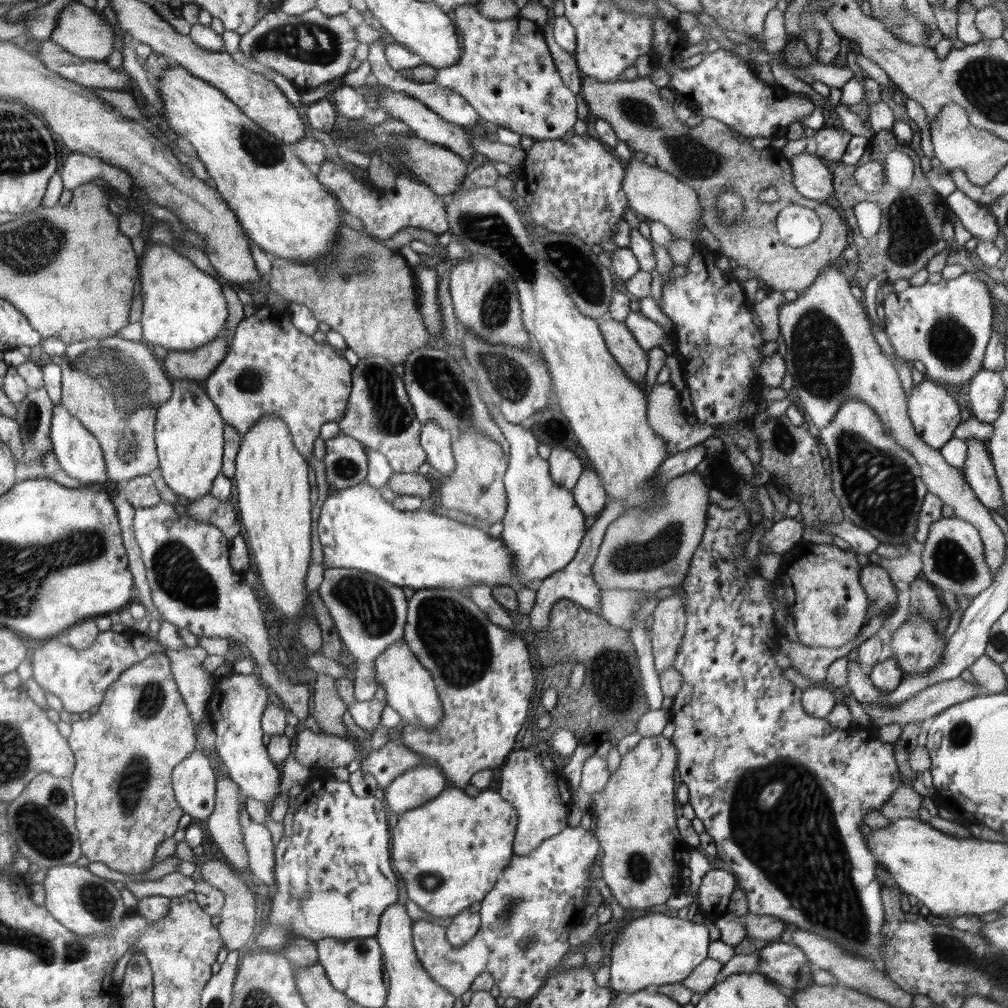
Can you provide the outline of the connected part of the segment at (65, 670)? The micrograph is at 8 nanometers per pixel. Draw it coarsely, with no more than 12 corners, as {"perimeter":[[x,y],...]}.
{"perimeter":[[100,631],[84,650],[50,638],[32,652],[38,686],[77,717],[162,644]]}

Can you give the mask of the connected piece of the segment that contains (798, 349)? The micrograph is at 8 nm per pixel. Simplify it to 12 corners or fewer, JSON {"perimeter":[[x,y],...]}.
{"perimeter":[[841,261],[779,308],[808,426],[868,404],[928,492],[978,529],[996,577],[1007,538],[962,470],[916,433]]}

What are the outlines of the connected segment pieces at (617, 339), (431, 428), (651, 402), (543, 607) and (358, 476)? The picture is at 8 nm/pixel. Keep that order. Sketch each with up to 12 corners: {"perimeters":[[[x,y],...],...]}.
{"perimeters":[[[606,317],[607,350],[630,380],[642,385],[648,355],[625,322]],[[436,420],[421,424],[426,460],[443,478],[456,463],[452,435]],[[670,381],[655,383],[646,410],[668,456],[704,443],[716,432],[681,411]],[[610,499],[566,567],[535,585],[530,626],[547,628],[555,602],[570,599],[598,613],[592,578],[608,525],[624,512]],[[340,434],[325,441],[326,480],[342,489],[367,477],[367,450]]]}

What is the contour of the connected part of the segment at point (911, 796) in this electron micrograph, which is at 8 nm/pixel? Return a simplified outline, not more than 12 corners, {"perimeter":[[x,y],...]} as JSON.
{"perimeter":[[901,783],[879,812],[887,819],[913,818],[922,796]]}

